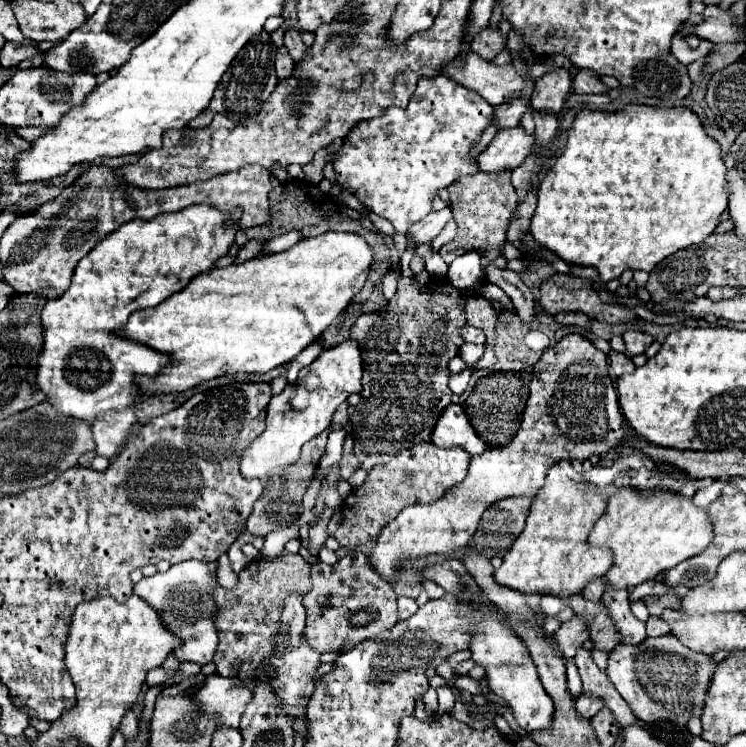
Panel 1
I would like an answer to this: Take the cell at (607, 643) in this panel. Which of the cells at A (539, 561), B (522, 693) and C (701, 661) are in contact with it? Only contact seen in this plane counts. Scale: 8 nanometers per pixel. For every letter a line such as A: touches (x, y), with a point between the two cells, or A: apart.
A: touches (572, 594)
B: apart
C: touches (614, 647)

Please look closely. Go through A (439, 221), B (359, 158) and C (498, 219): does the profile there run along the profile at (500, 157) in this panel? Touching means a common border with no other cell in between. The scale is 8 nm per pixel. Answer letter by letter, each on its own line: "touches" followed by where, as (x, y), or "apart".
A: apart
B: touches (477, 164)
C: touches (495, 172)

